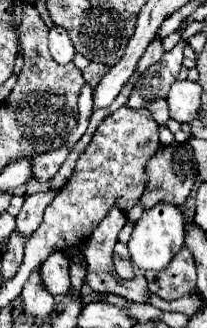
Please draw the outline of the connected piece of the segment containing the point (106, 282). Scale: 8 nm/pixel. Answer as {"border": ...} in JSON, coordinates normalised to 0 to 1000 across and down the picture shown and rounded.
{"border":[[[541,634],[531,652],[473,683],[473,695],[454,701],[454,713],[425,726],[425,738],[406,744],[406,787],[425,799],[425,817],[415,817],[415,866],[454,884],[454,890],[541,890],[541,896],[570,896],[570,902],[599,902],[599,909],[628,909],[647,921],[715,921],[715,872],[705,872],[705,854],[696,848],[638,848],[638,854],[589,854],[560,823],[551,823],[551,799],[541,799],[541,762],[570,738],[570,713],[580,701],[599,695],[609,683],[609,652],[570,634]]]}

